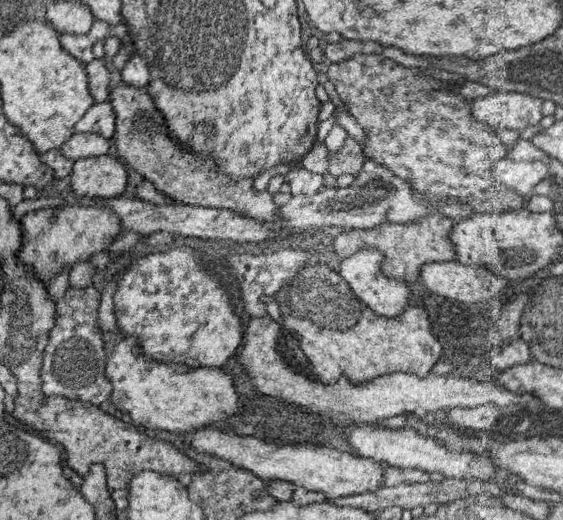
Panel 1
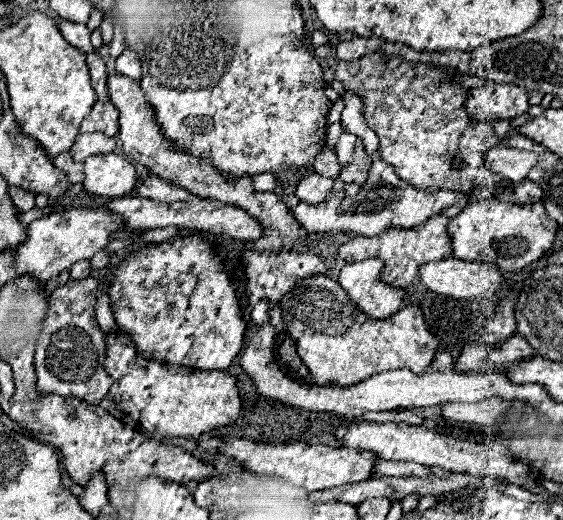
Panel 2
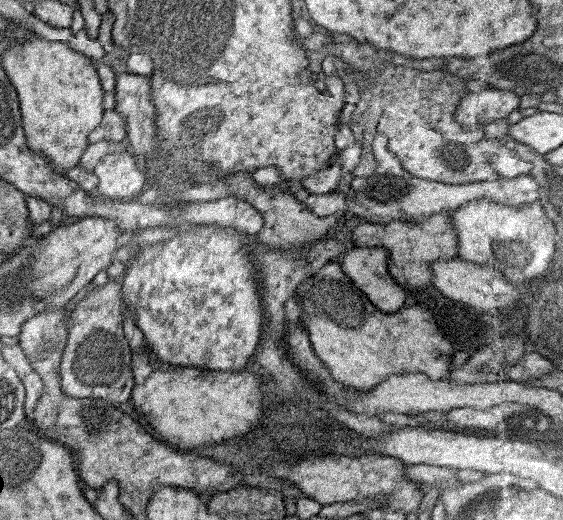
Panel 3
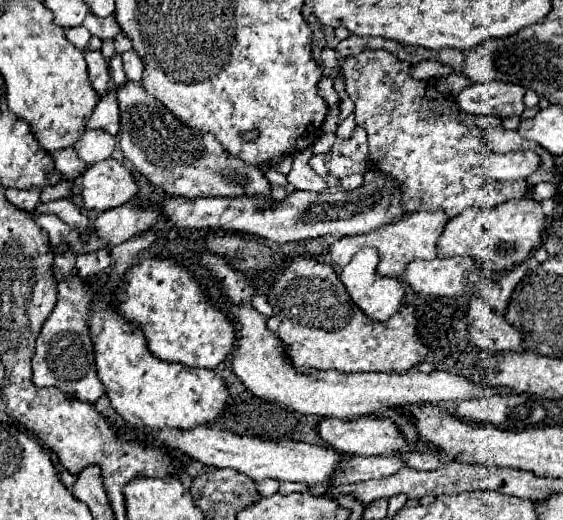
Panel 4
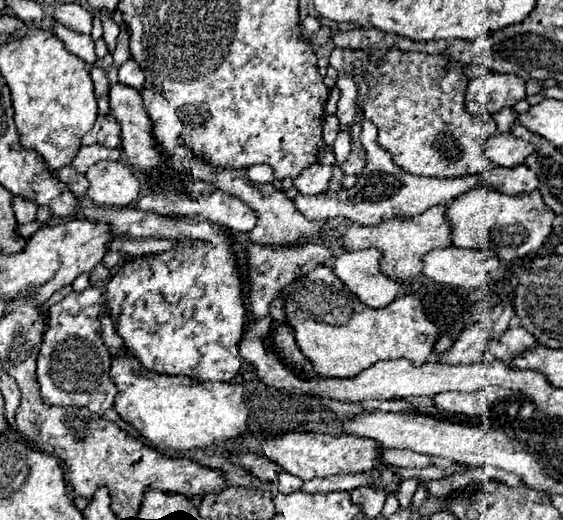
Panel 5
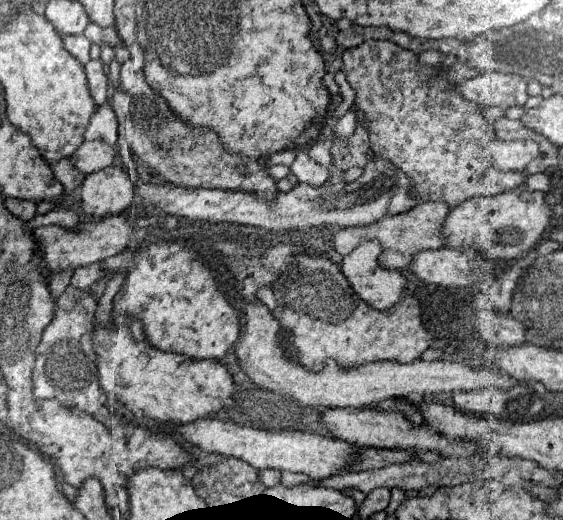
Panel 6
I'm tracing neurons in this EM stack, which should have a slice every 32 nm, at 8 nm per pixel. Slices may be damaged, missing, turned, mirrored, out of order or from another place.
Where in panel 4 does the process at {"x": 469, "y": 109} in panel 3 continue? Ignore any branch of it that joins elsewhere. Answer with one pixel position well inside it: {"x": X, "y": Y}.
{"x": 505, "y": 100}

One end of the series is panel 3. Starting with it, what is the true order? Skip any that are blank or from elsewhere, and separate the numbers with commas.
3, 5, 2, 1, 6, 4

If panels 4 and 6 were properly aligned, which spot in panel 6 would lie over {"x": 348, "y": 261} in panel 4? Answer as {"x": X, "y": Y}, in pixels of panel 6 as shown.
{"x": 349, "y": 251}

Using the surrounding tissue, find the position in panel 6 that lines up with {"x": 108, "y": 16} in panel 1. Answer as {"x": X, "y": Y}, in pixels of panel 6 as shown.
{"x": 103, "y": 17}

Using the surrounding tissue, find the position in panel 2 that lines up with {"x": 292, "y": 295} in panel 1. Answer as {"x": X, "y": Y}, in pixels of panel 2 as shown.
{"x": 292, "y": 300}

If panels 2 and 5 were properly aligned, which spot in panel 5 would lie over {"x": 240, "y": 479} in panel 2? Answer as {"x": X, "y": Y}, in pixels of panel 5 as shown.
{"x": 243, "y": 490}

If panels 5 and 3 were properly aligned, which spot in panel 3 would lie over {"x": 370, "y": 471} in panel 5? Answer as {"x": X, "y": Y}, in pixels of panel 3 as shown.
{"x": 390, "y": 490}

